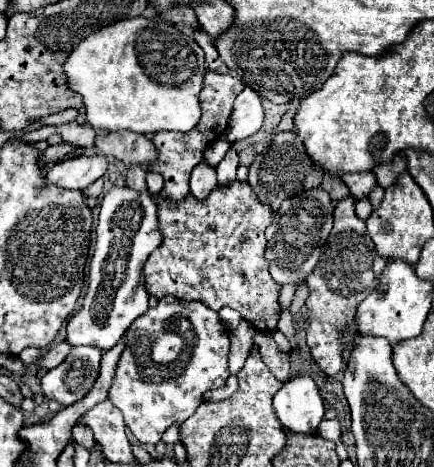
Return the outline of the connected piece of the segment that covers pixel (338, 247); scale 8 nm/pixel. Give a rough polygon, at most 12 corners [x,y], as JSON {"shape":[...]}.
{"shape":[[355,197],[337,203],[307,277],[307,345],[327,377],[377,289],[377,255]]}

